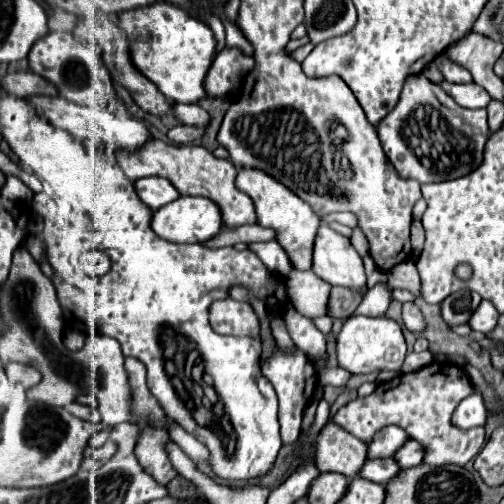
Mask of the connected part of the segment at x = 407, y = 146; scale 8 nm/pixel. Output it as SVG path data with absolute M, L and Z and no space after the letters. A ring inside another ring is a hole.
M416 74L408 76L408 80L404 82L396 108L384 120L380 120L378 138L382 142L388 160L394 164L394 168L402 178L414 178L420 184L426 184L426 182L454 180L474 172L484 160L482 154L490 138L490 128L486 122L486 110L466 110L458 106L452 100L452 96L448 96L438 84L432 84L426 76Z

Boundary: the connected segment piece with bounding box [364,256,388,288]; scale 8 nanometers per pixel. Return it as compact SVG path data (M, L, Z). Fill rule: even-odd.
M364 256L364 268L366 268L366 276L368 276L368 288L372 288L374 284L388 284L386 272L378 270L370 256Z

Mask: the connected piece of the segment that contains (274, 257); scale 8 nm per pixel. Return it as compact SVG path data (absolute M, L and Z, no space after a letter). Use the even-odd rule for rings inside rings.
M252 242L248 244L248 248L252 248L252 252L256 252L256 256L264 260L264 266L268 266L270 272L276 272L276 276L286 278L286 274L292 270L288 256L278 242Z

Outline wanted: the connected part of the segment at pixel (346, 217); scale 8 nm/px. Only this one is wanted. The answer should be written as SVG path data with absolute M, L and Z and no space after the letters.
M344 212L344 214L326 214L326 216L322 216L322 222L324 222L324 224L340 222L340 224L344 224L344 226L354 228L354 226L356 226L356 216L352 216L350 212Z

